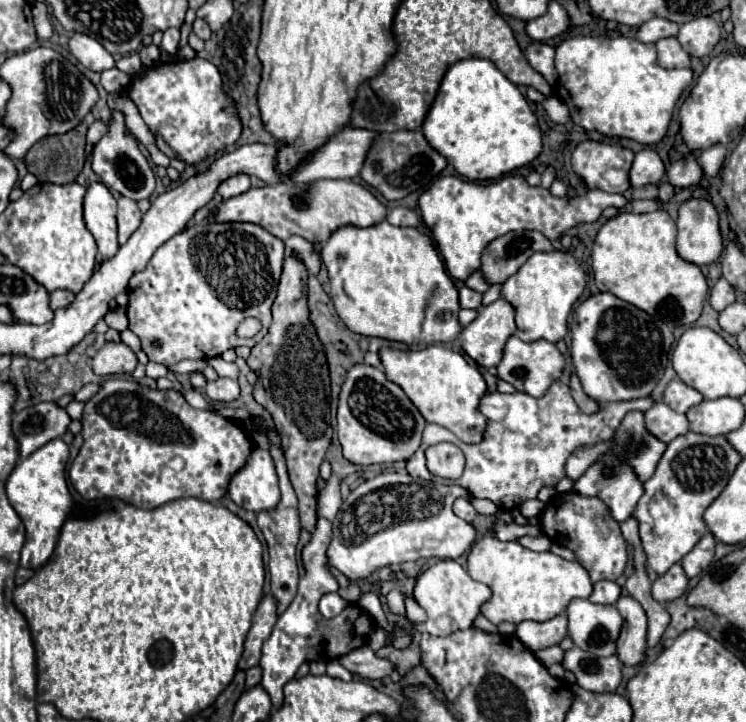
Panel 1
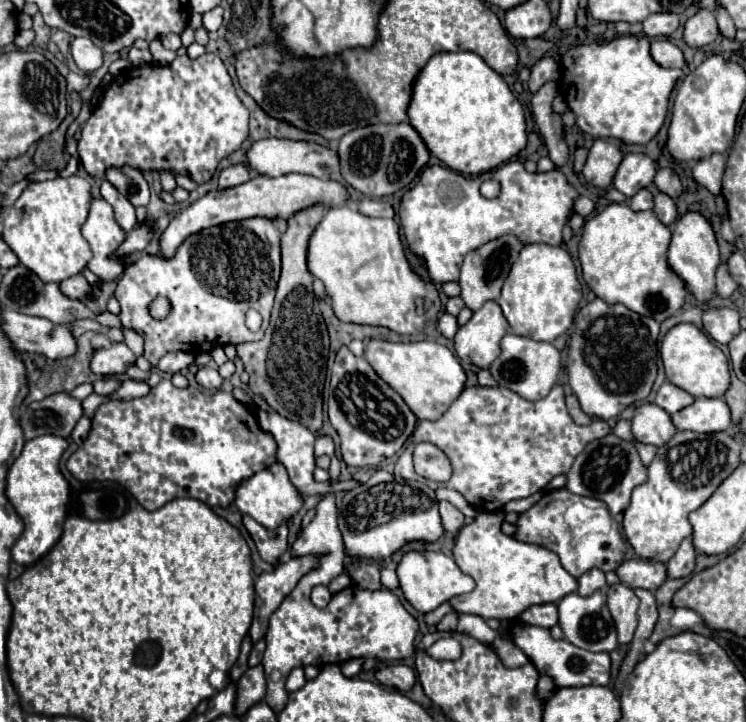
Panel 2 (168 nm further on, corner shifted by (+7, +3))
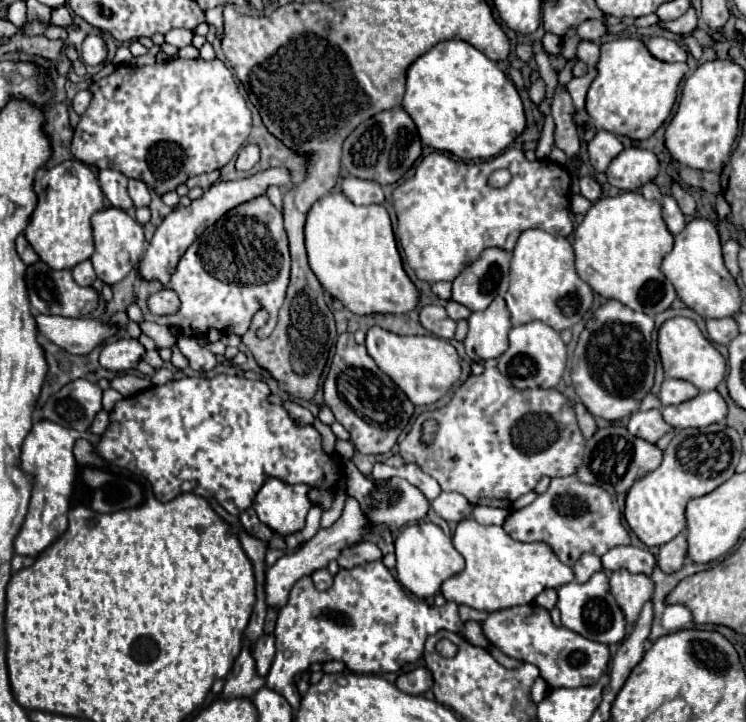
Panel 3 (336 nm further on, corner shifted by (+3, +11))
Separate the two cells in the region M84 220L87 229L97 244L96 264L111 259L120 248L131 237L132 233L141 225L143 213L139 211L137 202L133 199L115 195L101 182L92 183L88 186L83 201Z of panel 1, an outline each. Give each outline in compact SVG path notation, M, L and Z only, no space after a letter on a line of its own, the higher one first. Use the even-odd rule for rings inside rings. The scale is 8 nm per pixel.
M101 182L88 186L84 197L84 220L97 244L96 264L111 259L120 248L116 221L117 195Z
M117 195L116 221L118 225L118 243L123 245L132 233L141 225L143 213L139 211L137 202L133 199Z

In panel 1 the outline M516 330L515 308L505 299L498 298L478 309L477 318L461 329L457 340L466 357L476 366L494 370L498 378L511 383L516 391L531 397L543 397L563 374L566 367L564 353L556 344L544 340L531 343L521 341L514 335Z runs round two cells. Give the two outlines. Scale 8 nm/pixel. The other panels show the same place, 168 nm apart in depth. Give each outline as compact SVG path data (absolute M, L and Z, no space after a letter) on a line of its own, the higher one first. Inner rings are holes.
M498 298L486 307L478 309L477 318L461 329L457 340L470 361L480 368L491 371L499 365L507 340L515 334L516 330L515 308L505 299Z
M514 334L507 340L503 358L494 369L498 378L511 383L516 391L527 393L531 397L543 397L552 383L559 380L565 369L564 353L554 343L538 340L531 343L521 341Z

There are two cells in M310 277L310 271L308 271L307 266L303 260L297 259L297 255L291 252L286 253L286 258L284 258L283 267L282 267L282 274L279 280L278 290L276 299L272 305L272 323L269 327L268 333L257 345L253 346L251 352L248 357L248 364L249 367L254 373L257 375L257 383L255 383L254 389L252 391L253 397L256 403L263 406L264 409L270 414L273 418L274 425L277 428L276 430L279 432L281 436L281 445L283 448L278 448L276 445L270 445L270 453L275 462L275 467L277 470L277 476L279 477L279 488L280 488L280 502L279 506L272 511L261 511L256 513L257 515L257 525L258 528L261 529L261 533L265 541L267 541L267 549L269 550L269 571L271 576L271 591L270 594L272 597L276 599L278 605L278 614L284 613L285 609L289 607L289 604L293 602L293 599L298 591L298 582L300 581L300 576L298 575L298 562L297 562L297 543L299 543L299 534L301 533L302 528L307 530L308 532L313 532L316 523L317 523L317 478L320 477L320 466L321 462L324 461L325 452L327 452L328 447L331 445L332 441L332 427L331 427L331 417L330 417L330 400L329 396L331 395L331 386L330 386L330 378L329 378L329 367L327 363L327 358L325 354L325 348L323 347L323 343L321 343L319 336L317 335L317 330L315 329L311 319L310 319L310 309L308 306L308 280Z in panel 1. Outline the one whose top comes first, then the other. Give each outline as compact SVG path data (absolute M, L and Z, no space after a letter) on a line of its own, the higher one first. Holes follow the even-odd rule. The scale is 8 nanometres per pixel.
M286 253L276 299L272 305L272 323L268 333L253 346L249 367L257 375L252 391L256 403L273 418L281 436L282 453L290 483L298 499L301 528L313 532L317 523L317 478L321 462L331 445L331 386L325 348L310 319L308 280L310 271L297 255Z
M270 445L270 453L275 462L277 476L279 477L280 488L280 502L279 506L272 511L261 511L256 513L257 525L261 529L261 533L265 541L267 541L267 549L269 550L269 571L271 576L271 591L270 594L276 599L278 605L278 614L284 613L289 604L298 591L298 582L300 576L298 575L297 562L297 543L299 543L299 534L301 533L300 513L298 510L298 499L293 490L288 476L286 461L282 449L276 445Z

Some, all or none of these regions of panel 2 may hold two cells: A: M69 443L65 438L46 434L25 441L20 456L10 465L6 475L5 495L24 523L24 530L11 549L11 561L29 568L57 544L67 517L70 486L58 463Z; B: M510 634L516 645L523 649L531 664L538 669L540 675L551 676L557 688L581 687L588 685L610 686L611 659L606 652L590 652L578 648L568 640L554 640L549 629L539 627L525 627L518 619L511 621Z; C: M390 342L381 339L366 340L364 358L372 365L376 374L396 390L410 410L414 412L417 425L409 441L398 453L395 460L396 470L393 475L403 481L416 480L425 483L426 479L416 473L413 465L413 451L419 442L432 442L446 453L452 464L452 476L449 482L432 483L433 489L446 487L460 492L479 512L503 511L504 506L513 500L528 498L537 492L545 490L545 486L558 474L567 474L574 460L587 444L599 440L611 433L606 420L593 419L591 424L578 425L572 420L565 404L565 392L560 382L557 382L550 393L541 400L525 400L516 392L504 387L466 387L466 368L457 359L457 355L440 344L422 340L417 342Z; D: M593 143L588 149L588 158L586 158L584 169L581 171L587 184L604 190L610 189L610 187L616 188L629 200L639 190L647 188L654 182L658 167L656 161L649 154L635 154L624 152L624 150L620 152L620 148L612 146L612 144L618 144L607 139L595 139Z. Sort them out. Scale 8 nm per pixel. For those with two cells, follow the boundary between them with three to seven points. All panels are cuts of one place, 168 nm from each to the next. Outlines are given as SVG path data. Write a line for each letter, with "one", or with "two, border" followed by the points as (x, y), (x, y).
A: one
B: one
C: two, border (465, 388), (439, 418), (435, 420), (419, 419), (417, 421)
D: two, border (624, 152), (613, 176), (613, 186)

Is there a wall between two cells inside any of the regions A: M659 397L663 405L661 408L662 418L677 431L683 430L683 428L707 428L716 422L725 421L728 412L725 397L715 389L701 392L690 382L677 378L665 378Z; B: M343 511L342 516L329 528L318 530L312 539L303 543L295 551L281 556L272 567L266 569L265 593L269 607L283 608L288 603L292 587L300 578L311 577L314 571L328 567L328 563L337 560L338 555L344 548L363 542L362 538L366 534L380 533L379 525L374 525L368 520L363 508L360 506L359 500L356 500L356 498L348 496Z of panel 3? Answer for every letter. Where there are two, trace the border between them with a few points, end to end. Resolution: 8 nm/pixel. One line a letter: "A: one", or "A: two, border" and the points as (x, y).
A: two, border (700, 390), (690, 399), (663, 406)
B: one

